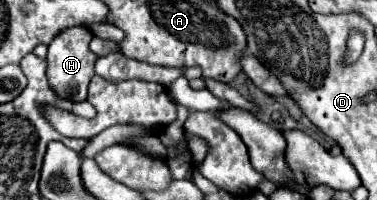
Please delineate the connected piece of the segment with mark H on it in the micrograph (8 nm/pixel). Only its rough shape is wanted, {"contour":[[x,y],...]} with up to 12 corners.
{"contour":[[63,30],[47,52],[51,90],[83,102],[95,75],[93,33]]}

